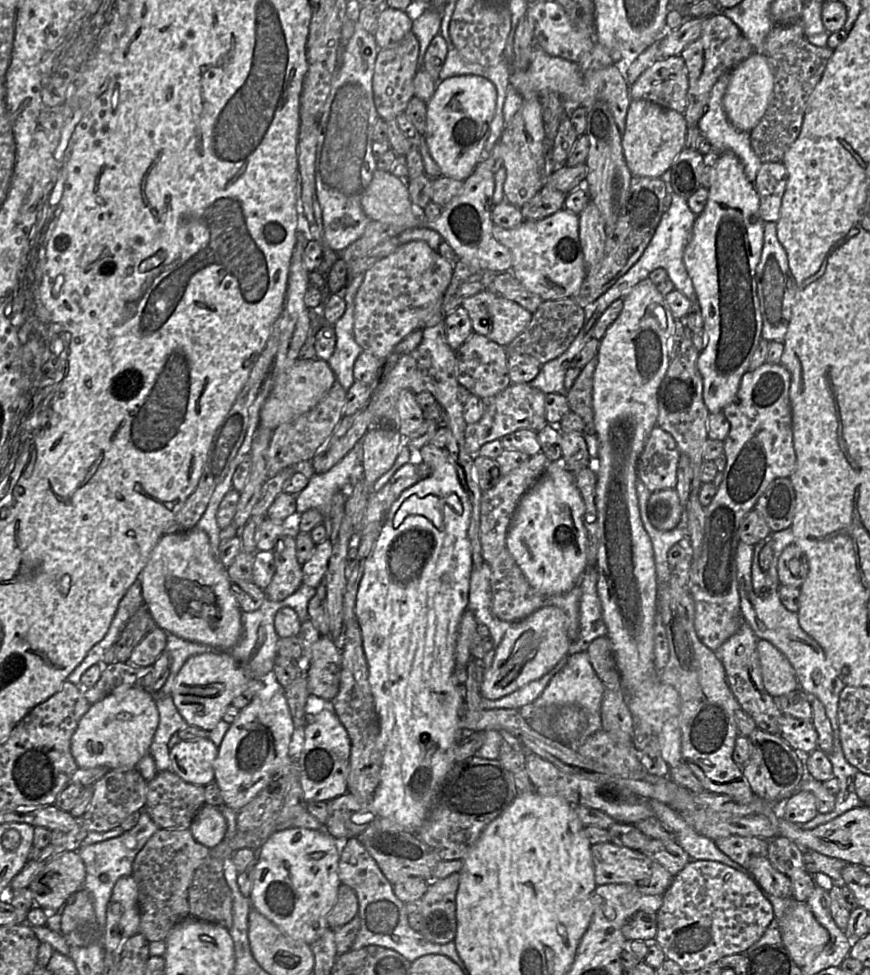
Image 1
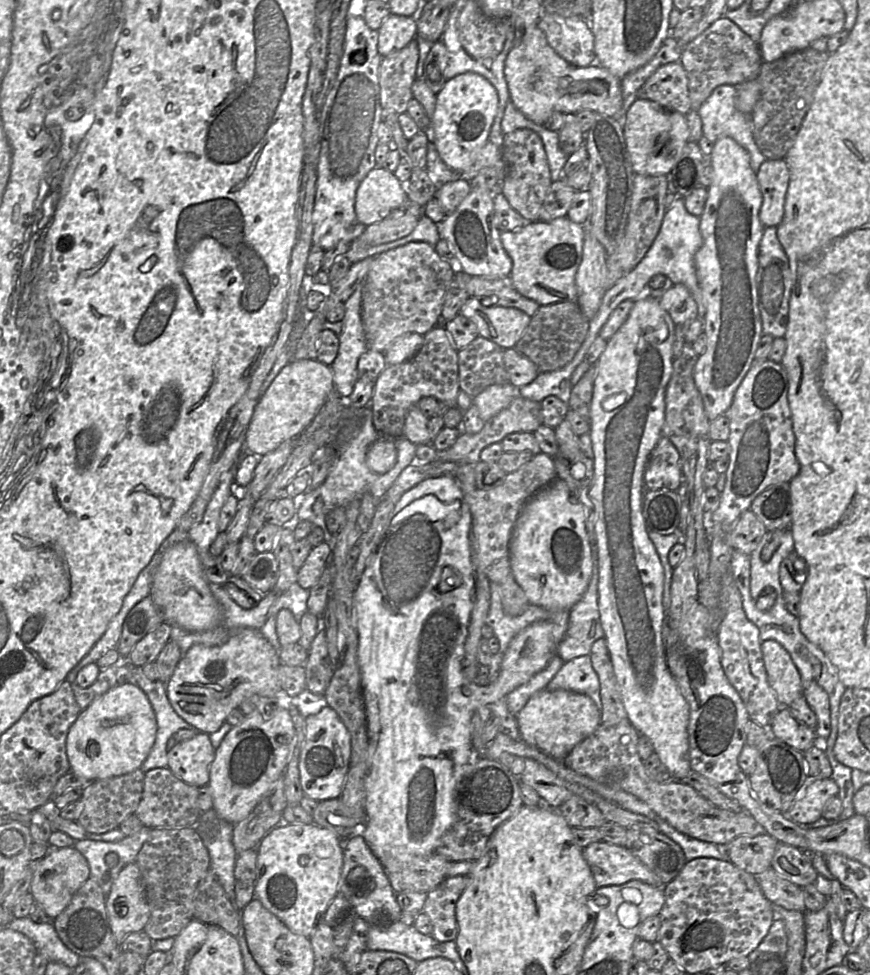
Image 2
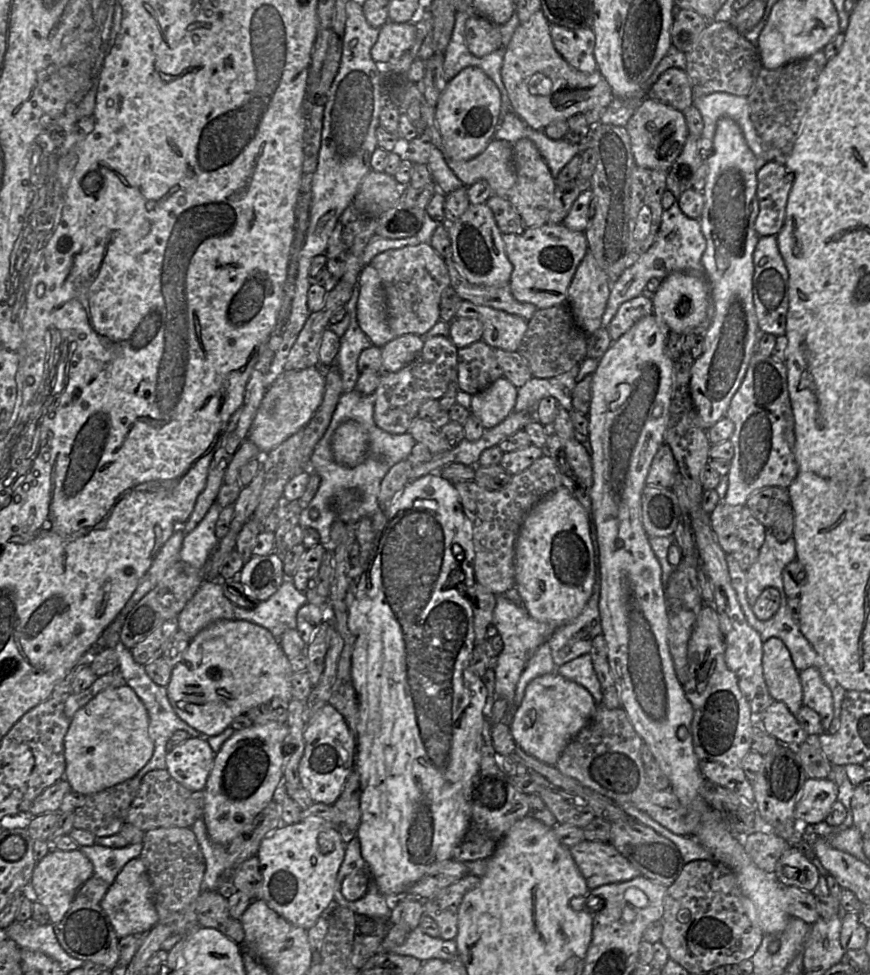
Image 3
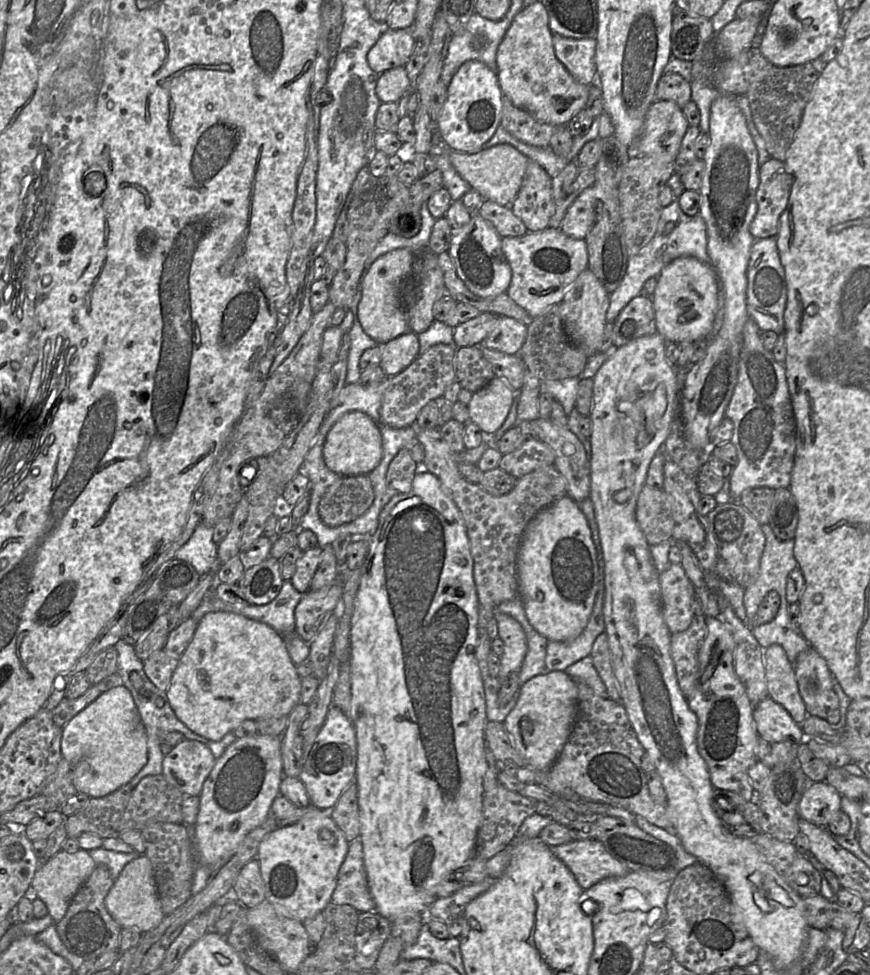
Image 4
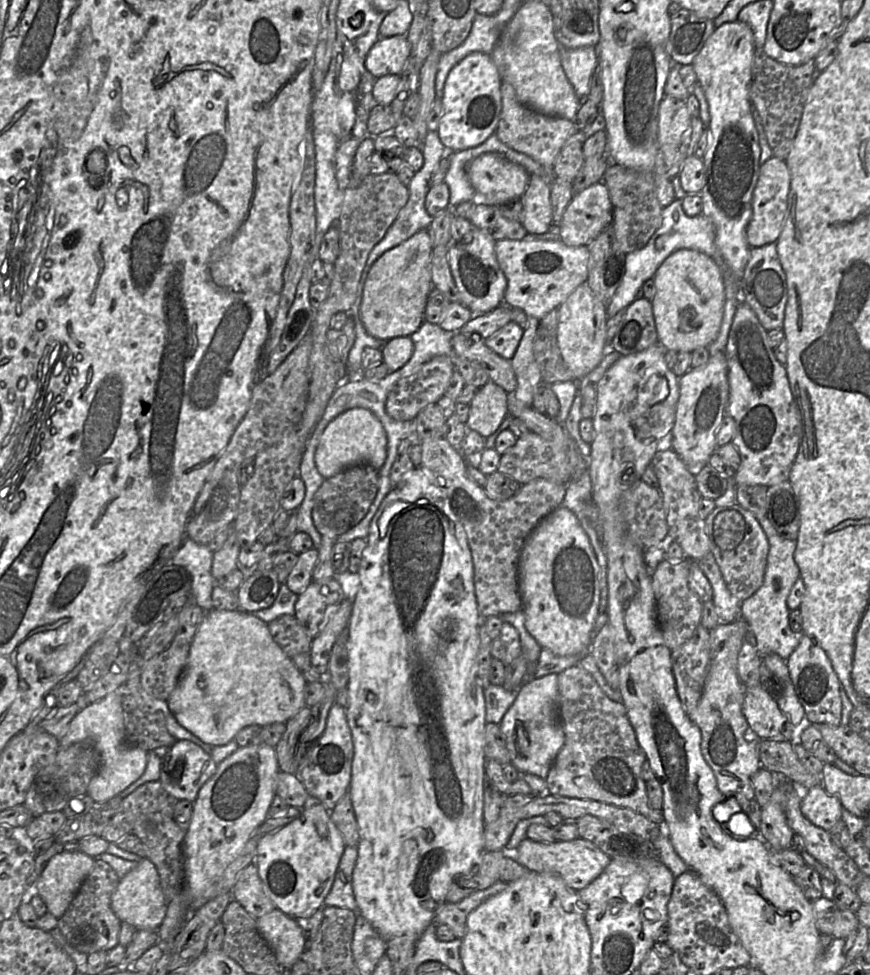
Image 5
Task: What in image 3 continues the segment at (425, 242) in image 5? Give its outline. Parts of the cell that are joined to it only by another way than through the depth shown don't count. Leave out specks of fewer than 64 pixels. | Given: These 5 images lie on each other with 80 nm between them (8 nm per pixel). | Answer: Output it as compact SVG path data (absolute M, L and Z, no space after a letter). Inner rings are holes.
M365 265L358 279L357 322L374 346L381 348L395 336L387 322L386 299L378 272Z

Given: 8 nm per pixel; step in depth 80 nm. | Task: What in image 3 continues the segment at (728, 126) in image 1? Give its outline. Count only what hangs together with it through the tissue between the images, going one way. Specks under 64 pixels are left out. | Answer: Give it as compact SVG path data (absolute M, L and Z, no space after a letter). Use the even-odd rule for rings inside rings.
M713 92L708 95L694 97L692 105L699 110L702 116L703 137L712 140L718 119L725 116L730 117L741 128L746 143L756 158L756 171L768 162L768 157L761 148L759 137L750 119L746 96Z

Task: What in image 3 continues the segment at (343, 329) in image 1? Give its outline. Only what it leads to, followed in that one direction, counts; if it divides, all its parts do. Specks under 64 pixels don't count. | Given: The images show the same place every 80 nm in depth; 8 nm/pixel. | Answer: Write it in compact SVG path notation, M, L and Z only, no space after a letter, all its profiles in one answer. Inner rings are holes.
M354 286L352 295L344 308L350 317L349 326L342 337L335 363L339 369L343 393L353 391L356 381L360 375L357 368L357 361L361 352L373 344L361 330L356 316L356 305L359 296L358 286Z

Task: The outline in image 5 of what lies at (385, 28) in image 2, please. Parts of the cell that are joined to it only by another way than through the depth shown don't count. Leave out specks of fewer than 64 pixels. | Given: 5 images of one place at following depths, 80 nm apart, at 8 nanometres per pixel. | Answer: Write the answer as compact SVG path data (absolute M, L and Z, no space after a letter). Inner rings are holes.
M407 35L380 38L370 49L365 67L377 78L389 74L401 75L410 56L411 45Z

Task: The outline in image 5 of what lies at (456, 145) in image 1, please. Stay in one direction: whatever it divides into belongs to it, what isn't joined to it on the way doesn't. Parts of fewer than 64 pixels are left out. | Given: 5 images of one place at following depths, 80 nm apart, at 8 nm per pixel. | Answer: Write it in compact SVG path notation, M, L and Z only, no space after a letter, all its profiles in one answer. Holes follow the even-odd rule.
M481 52L467 55L451 69L445 81L437 130L441 143L449 151L479 146L496 131L501 110L501 77L492 56Z

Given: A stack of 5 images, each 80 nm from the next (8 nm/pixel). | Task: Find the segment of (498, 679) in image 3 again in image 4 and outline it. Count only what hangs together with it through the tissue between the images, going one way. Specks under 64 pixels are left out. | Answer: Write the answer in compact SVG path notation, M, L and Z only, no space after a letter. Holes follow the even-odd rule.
M495 613L494 617L498 624L498 637L504 643L498 676L502 684L511 672L520 670L527 652L527 641L521 624L513 617L503 613Z

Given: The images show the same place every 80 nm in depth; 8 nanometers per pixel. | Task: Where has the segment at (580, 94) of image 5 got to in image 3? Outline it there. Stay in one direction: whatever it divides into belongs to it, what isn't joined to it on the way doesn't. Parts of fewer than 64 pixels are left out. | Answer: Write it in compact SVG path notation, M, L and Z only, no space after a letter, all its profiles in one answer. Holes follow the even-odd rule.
M550 24L549 30L555 50L571 67L584 73L597 70L594 57L595 34L591 27L569 29Z

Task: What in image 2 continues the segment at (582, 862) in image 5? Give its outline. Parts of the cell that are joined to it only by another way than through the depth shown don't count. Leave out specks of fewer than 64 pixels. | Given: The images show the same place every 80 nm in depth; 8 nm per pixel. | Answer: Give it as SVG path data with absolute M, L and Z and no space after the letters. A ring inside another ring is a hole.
M598 841L584 847L582 853L598 888L631 880L640 880L655 887L664 886L658 876L626 847Z

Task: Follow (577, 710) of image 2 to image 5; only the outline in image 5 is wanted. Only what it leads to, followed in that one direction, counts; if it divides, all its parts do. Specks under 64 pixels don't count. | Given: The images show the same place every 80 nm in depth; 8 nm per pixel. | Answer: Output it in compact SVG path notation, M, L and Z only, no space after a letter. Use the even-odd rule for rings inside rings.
M558 674L525 681L499 724L510 754L510 763L520 774L531 773L545 779L565 743L565 733L557 717L557 697Z

